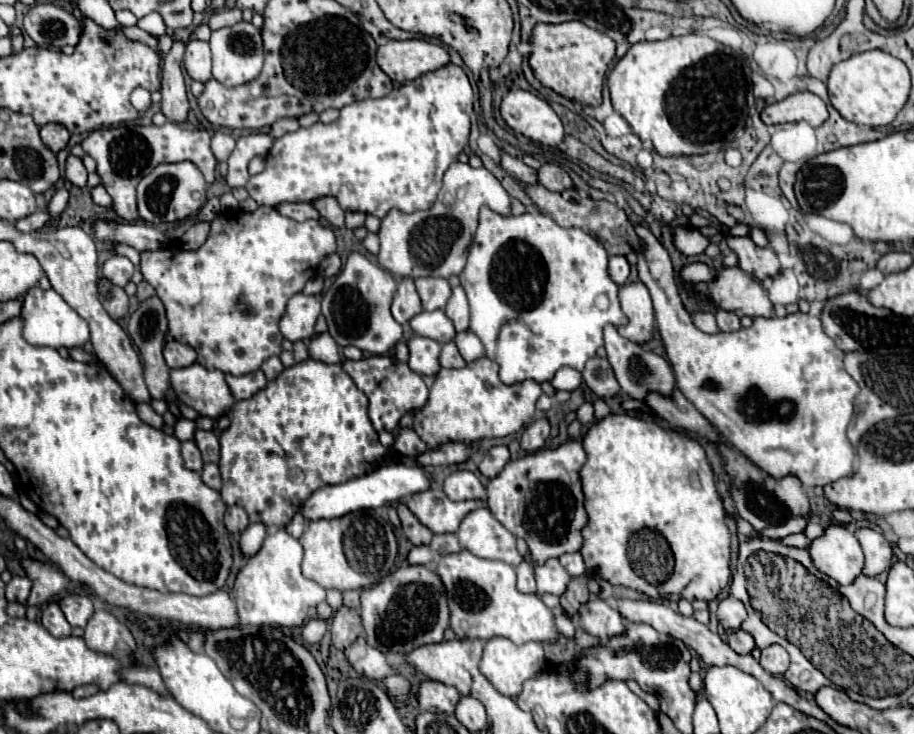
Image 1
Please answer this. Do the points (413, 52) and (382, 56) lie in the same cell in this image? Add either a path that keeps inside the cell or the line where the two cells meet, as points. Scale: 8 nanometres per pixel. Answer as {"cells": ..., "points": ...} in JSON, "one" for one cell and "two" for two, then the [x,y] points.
{"cells":"one","points":[[398,56]]}

